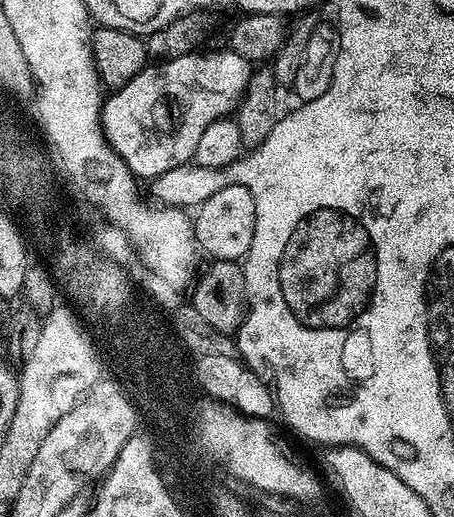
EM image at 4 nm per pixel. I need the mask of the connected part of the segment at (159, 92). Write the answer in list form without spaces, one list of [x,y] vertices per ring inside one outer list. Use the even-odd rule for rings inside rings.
[[[233,51],[202,52],[185,53],[183,57],[171,57],[161,63],[147,64],[131,81],[113,90],[105,100],[102,110],[104,132],[114,149],[139,178],[161,178],[168,170],[187,164],[200,144],[200,135],[204,135],[204,129],[229,118],[241,105],[246,88],[250,85],[252,62]]]

